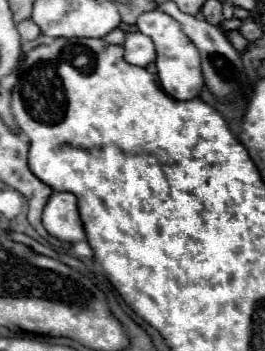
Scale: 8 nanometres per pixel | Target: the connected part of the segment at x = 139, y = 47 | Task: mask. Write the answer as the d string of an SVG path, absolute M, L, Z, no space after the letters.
M128 33L126 41L124 41L124 59L130 65L138 65L138 67L148 67L150 63L154 63L156 51L154 51L154 43L150 41L150 37L138 33Z

